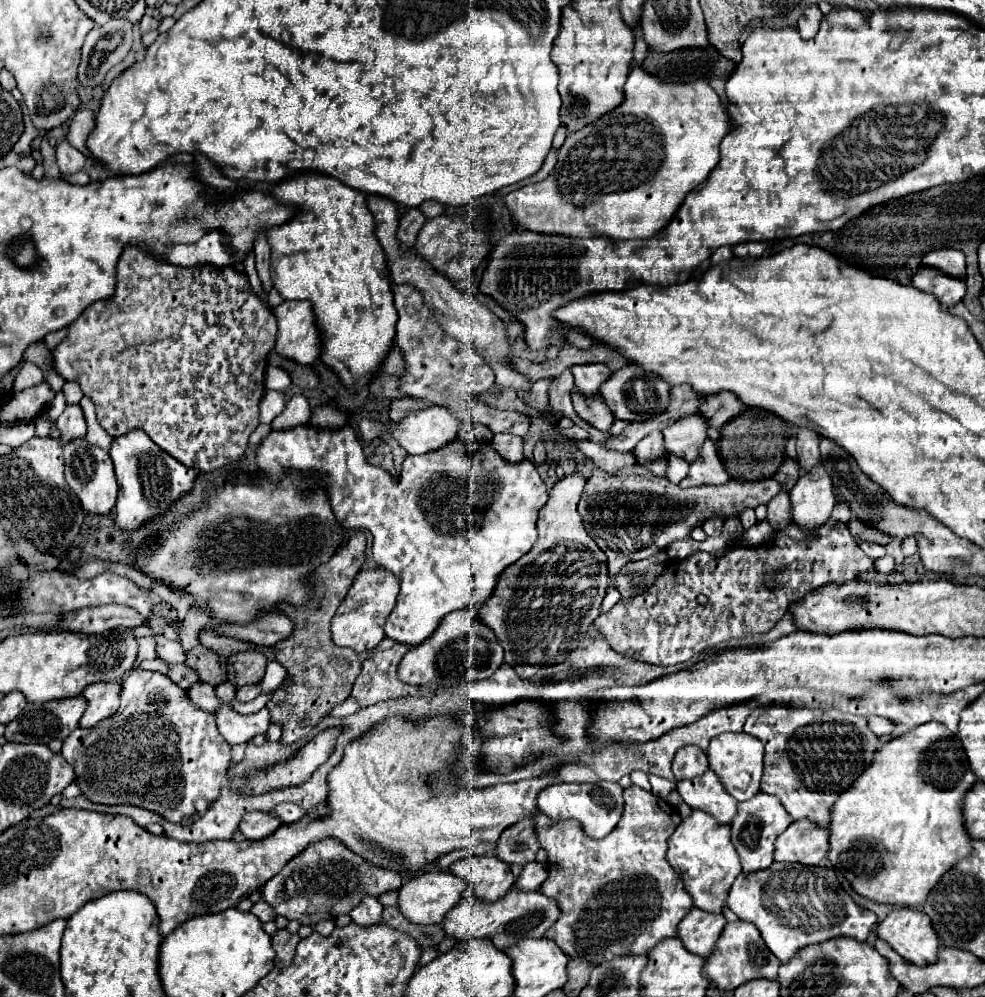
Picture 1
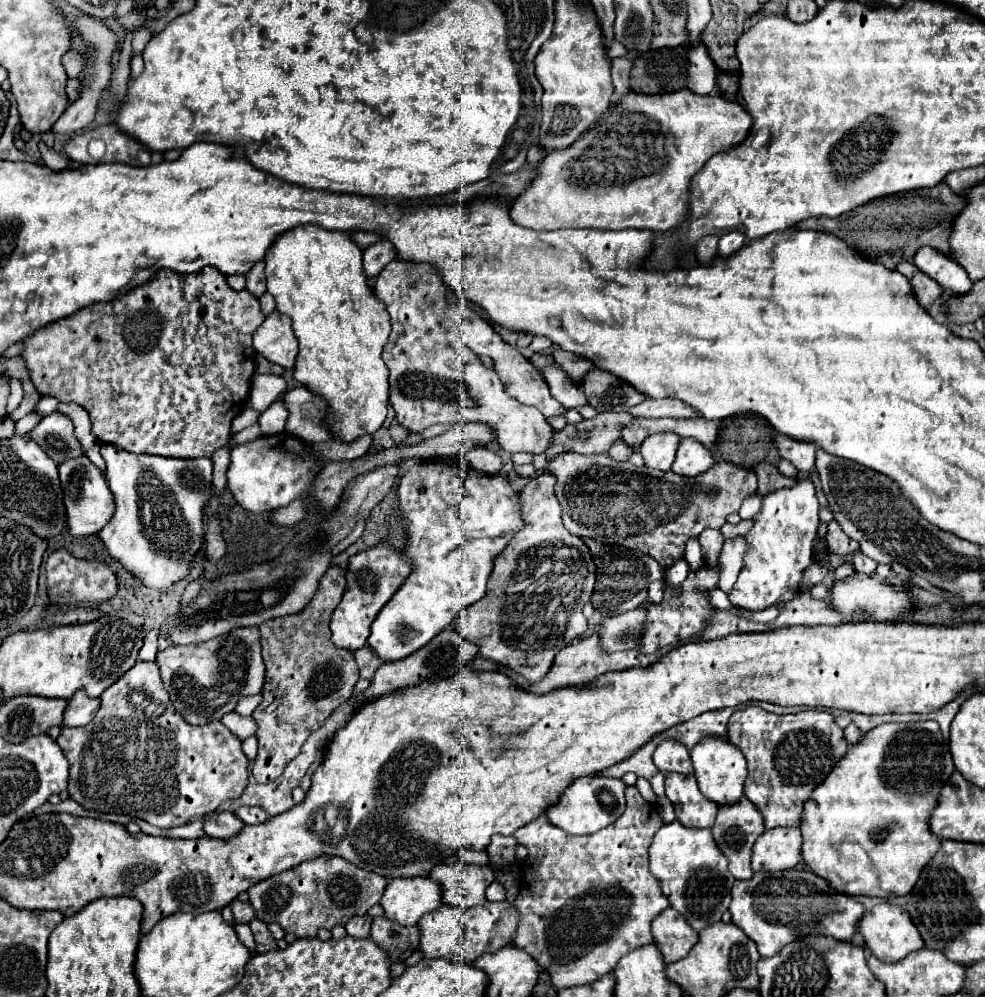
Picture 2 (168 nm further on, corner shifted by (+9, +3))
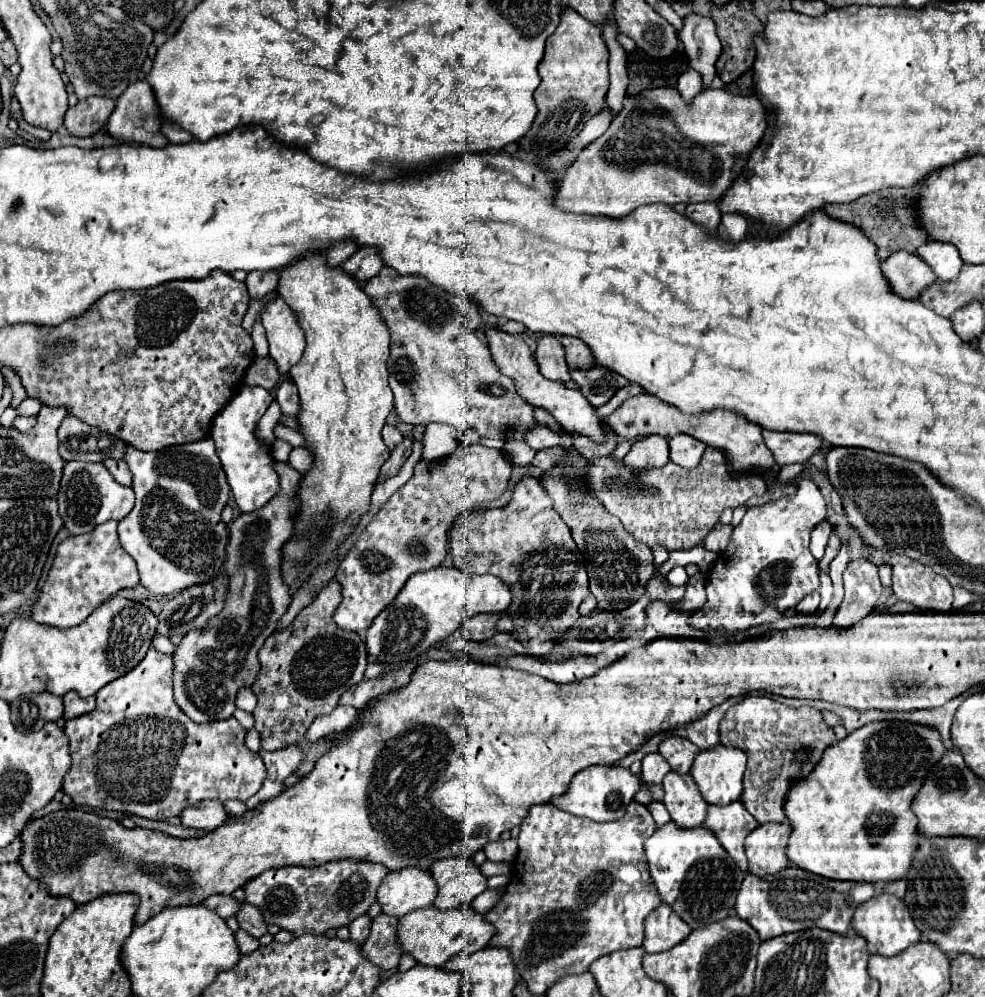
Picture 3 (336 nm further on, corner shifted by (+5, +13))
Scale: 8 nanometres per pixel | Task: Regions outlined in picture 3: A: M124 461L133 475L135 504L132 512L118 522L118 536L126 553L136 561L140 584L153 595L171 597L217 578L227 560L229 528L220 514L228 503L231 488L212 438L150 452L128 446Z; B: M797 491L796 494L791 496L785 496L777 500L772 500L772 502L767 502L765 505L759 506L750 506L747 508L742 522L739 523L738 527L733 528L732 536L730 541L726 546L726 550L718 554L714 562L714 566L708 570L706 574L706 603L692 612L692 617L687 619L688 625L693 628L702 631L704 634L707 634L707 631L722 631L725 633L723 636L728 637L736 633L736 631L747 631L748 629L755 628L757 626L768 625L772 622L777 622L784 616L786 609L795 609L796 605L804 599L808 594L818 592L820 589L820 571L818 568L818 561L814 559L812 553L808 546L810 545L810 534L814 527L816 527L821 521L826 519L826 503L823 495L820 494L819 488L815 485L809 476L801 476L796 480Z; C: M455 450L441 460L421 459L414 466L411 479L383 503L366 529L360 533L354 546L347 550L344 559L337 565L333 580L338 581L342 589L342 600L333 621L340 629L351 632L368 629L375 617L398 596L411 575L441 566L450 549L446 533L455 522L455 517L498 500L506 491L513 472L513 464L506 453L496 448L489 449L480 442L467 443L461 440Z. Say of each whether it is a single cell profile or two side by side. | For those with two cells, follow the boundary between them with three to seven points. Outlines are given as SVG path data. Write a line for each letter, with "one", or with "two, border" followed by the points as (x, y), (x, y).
A: one
B: one
C: one

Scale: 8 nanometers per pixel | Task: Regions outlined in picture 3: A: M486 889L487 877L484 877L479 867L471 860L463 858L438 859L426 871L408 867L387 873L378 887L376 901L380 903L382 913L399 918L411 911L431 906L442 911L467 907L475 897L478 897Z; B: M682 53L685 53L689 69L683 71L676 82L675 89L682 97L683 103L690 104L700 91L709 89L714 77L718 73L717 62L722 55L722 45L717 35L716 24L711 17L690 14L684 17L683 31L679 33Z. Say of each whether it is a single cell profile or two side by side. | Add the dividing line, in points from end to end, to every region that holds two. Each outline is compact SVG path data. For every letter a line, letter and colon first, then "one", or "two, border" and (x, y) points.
A: two, border (429, 870), (428, 873), (437, 887), (433, 905)
B: two, border (689, 68), (695, 70), (701, 76), (701, 87), (703, 89)

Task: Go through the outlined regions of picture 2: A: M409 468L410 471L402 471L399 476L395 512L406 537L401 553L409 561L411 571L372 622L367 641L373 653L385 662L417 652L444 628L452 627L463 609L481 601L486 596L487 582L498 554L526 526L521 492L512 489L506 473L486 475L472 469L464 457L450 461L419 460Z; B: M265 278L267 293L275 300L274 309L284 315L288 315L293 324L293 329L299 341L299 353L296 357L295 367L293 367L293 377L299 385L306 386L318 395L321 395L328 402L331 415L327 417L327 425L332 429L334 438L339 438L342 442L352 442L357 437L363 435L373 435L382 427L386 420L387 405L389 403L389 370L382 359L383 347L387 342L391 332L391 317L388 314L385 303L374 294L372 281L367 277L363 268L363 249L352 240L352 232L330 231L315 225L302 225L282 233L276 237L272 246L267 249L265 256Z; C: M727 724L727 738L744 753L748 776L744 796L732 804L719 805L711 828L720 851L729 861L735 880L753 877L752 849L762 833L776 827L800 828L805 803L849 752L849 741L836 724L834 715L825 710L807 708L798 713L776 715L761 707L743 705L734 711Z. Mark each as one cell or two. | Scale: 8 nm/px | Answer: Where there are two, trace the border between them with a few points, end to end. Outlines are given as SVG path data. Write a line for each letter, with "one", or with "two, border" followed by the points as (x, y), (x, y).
A: one
B: one
C: two, border (744, 796), (760, 810), (764, 825), (767, 828)

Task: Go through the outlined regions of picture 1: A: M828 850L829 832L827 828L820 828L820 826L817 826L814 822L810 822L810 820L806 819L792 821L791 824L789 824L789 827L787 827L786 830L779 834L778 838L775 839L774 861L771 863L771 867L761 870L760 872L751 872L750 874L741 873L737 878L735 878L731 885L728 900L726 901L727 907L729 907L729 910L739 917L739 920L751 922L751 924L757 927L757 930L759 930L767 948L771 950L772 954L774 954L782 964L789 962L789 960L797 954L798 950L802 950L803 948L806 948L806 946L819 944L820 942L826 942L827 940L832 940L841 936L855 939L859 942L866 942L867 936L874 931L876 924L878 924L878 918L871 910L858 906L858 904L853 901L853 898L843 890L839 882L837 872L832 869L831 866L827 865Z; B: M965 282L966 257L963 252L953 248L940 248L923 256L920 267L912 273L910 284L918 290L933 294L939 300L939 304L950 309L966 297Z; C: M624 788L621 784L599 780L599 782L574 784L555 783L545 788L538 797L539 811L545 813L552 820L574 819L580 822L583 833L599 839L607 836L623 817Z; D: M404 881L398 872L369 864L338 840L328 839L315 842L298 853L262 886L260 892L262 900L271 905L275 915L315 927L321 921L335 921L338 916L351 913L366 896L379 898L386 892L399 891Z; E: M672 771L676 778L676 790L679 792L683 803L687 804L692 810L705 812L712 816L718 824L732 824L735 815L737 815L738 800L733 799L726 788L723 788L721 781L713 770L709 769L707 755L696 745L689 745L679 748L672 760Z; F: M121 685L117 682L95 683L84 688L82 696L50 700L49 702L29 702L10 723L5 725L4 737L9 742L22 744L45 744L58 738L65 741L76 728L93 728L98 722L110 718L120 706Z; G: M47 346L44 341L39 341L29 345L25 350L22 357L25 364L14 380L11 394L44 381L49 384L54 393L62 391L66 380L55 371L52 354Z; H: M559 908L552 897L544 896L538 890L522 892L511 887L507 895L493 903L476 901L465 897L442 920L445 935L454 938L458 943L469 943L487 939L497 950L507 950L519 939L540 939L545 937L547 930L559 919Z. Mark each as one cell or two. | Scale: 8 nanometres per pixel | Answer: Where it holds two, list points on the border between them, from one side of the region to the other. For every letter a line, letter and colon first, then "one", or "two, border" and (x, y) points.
A: two, border (774, 861), (798, 862), (805, 865), (827, 865)
B: two, border (921, 264), (939, 269), (946, 275), (965, 279)
C: one
D: one
E: two, border (708, 769), (700, 775), (676, 781)
F: two, border (83, 695), (86, 707), (78, 720), (79, 726)
G: two, border (25, 362), (31, 361), (34, 363), (40, 370), (44, 380)
H: one

